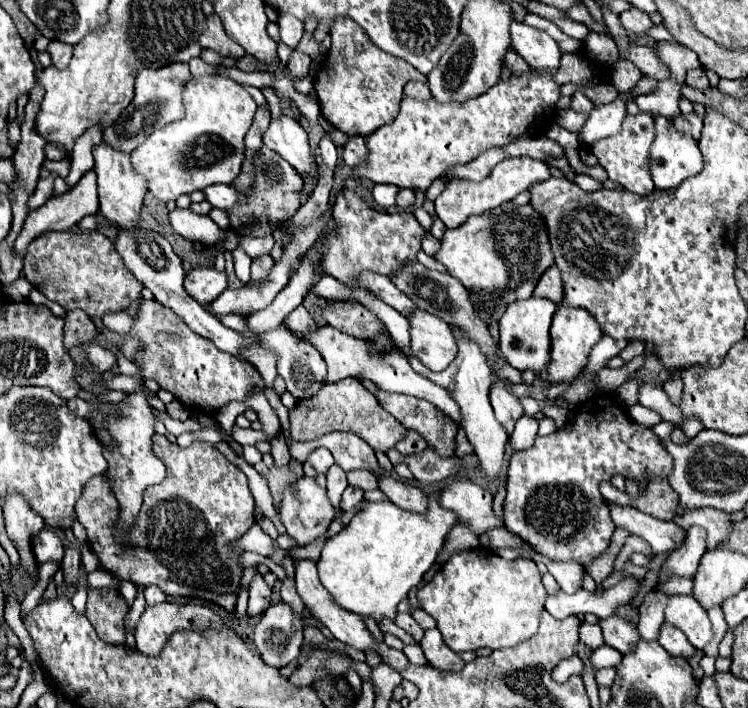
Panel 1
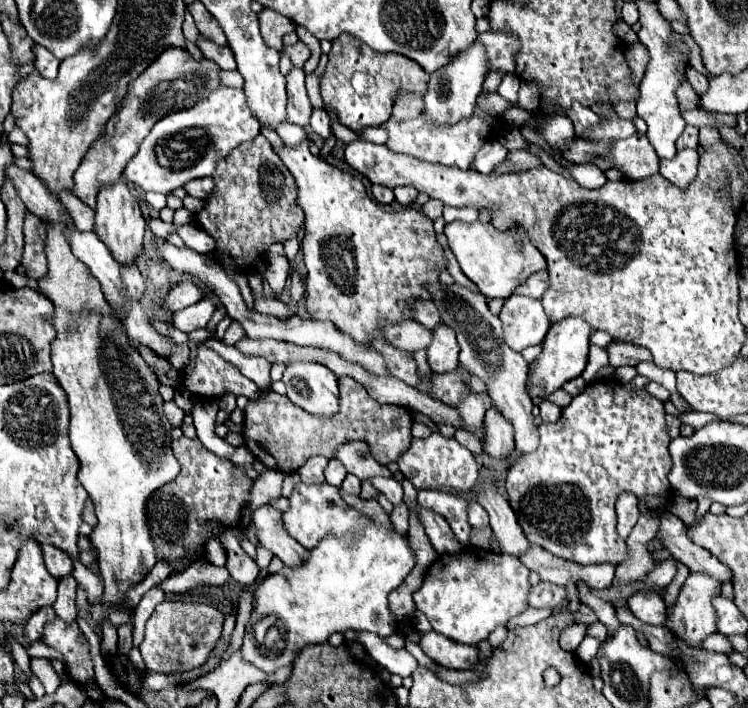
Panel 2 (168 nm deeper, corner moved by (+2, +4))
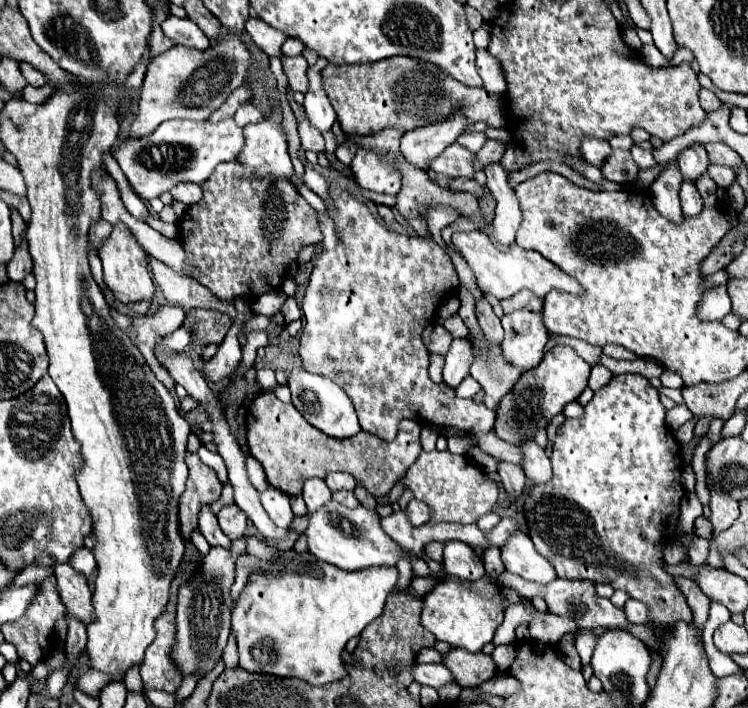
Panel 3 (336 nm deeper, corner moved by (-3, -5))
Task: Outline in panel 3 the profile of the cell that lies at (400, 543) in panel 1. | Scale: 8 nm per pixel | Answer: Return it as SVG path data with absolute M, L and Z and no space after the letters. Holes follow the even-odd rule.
M257 537L247 539L247 555L261 557L261 567L249 575L249 581L231 613L231 629L235 631L239 645L239 667L249 673L299 677L311 685L325 685L341 679L347 673L341 661L341 651L351 637L357 637L373 619L383 613L385 599L395 589L399 579L397 567L389 569L387 565L381 565L349 573L317 561L311 553L277 553Z

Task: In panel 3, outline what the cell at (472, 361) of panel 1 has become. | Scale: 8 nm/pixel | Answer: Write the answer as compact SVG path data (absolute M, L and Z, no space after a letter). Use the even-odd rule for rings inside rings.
M519 529L501 547L501 561L507 571L521 575L527 581L537 581L545 585L557 577L553 565L549 565L549 561L537 553L529 535Z

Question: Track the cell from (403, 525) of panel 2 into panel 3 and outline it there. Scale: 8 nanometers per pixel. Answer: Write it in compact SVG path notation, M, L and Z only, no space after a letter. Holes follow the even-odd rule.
M431 542L424 547L424 554L427 560L434 560L441 563L443 561L444 543Z

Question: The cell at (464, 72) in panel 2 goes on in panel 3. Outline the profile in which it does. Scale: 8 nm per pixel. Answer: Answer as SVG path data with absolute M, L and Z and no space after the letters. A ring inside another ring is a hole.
M455 109L449 117L437 123L429 123L425 127L417 127L413 131L407 131L401 137L401 153L409 163L413 163L419 169L427 169L429 161L443 153L443 149L455 139L465 133L465 129L473 125L461 109Z

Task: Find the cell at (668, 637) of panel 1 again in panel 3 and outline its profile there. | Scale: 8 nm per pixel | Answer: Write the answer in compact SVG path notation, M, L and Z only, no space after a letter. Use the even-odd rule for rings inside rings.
M629 599L625 603L625 615L631 623L649 623L651 621L651 613L649 613L649 607L643 603L643 601L637 601L637 599Z

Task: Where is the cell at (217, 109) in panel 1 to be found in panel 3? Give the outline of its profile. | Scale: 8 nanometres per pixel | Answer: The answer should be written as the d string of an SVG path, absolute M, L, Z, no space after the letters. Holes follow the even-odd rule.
M233 117L221 119L219 123L211 121L189 121L173 119L161 123L155 133L141 139L127 139L117 147L113 157L129 179L133 191L149 201L169 191L179 183L201 183L209 179L213 169L223 161L233 161L237 153L245 147L243 129L235 123Z

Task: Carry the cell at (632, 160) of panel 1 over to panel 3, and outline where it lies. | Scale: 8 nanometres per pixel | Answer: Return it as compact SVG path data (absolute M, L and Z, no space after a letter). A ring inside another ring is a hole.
M633 145L631 147L631 155L633 155L635 163L639 165L639 169L653 169L657 165L651 149L641 149L639 145Z

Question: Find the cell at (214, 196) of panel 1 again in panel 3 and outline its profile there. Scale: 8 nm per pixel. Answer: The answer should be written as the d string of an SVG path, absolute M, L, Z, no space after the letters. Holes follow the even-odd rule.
M197 183L175 185L171 189L171 195L175 197L175 201L181 201L185 205L195 205L197 201L201 201L201 187Z

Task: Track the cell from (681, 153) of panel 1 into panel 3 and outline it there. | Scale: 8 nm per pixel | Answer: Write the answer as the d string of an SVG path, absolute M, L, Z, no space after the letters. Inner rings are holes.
M683 181L681 191L679 191L683 215L697 215L703 209L703 199L695 187L693 181Z

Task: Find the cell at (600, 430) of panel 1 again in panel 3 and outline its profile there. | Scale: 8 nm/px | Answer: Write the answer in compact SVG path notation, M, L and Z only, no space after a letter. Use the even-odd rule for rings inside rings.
M615 375L605 387L595 391L581 419L567 419L557 429L551 453L553 479L545 485L535 485L527 493L523 509L529 537L535 541L535 549L555 567L557 577L601 581L623 589L633 599L647 603L651 621L659 625L693 619L683 593L675 587L673 577L665 573L661 555L661 541L677 531L679 501L685 495L679 449L665 423L659 391L641 375Z

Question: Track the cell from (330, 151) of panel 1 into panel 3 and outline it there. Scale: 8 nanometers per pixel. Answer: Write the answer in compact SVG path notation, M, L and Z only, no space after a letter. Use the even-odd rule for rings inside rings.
M319 57L317 65L315 67L309 67L309 91L305 93L305 101L303 101L303 107L305 107L305 113L309 115L309 119L313 121L313 125L325 133L325 131L331 131L333 123L335 123L335 111L321 87L321 69L327 65L327 61L323 57Z

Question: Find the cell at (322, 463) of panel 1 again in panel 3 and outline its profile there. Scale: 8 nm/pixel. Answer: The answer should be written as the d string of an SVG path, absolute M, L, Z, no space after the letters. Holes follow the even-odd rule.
M313 477L313 479L305 481L305 485L303 485L303 499L305 499L309 511L317 511L331 499L331 491L321 477Z

